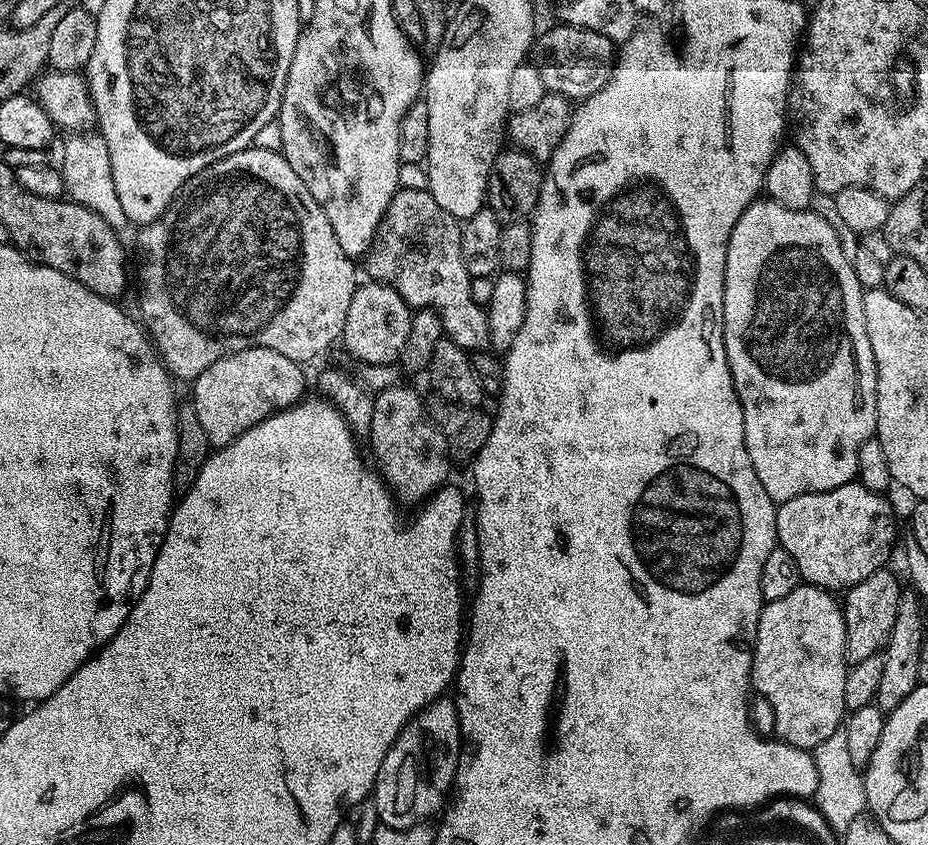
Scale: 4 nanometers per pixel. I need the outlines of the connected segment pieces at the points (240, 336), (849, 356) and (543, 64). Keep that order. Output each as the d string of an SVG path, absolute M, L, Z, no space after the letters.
M255 146L243 148L240 152L230 154L210 166L206 166L176 192L176 197L168 204L161 216L154 222L143 225L139 229L140 237L136 244L140 247L140 316L147 335L151 338L158 355L164 361L169 373L177 381L195 382L214 362L226 358L235 352L247 348L269 348L278 350L278 354L286 354L286 358L297 362L312 360L320 356L332 343L339 341L346 326L346 313L350 310L350 298L354 298L358 287L356 268L353 257L347 256L338 246L338 238L334 238L334 230L330 226L330 218L322 210L322 206L310 194L306 182L294 174L294 166L279 151L271 152Z
M757 198L753 200L752 205L738 218L738 222L733 226L732 233L728 239L728 248L724 251L726 254L726 274L724 275L724 345L726 346L726 358L730 366L730 374L734 382L734 390L740 399L742 406L742 422L744 423L744 449L746 454L750 454L750 466L754 466L754 474L758 474L758 482L762 482L762 490L770 494L772 503L779 506L790 502L790 498L798 498L802 494L811 492L825 492L834 490L843 484L851 484L857 479L858 470L858 450L867 440L873 439L876 430L876 363L874 362L874 350L870 350L870 338L866 338L866 318L862 318L862 298L865 289L861 288L858 278L852 269L850 257L844 253L842 246L838 242L838 234L834 234L830 222L822 218L815 210L790 210L778 202L767 198Z
M556 22L553 28L542 31L535 37L530 60L535 64L542 82L549 92L557 92L570 102L582 102L590 98L612 77L612 66L616 62L618 49L610 38L589 28Z

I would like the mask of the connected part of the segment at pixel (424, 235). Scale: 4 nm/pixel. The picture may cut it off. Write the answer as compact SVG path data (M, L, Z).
M401 187L390 198L372 246L366 253L368 272L377 284L388 284L408 303L409 308L419 310L433 308L440 316L444 327L444 336L456 343L459 348L471 354L489 347L488 314L485 305L474 302L474 294L470 294L473 276L466 270L466 262L462 262L462 242L460 241L461 221L442 210L435 202L427 187Z

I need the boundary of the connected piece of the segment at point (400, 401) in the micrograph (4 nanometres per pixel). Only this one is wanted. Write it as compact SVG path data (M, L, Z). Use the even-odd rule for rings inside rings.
M401 382L375 393L370 441L372 456L376 459L375 467L384 477L388 491L394 494L397 501L405 500L416 506L439 488L445 487L450 453L442 430L438 430L438 426L428 417L425 397L420 397L406 384Z

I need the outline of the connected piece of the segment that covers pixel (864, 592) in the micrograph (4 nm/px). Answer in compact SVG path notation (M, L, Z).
M891 567L879 568L870 578L862 578L842 596L844 609L844 629L846 630L846 650L844 657L849 665L863 662L865 658L879 656L888 645L890 630L894 630L894 618L898 615L898 598L902 591L900 580L891 572Z

